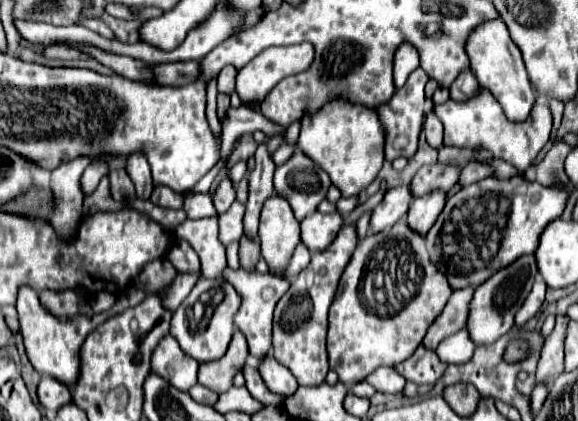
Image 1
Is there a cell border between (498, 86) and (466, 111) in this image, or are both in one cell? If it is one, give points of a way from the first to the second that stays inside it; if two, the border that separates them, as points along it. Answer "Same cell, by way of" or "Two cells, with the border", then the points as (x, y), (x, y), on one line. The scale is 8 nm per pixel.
Two cells, with the border (481, 89), (486, 89), (492, 94), (495, 101), (498, 101), (498, 104), (502, 107), (506, 118), (510, 119), (510, 122), (518, 122)

